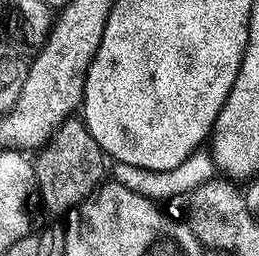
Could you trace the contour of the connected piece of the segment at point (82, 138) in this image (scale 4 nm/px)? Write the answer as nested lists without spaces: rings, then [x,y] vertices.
[[[66,119],[33,159],[38,196],[50,211],[66,214],[103,183],[106,163],[104,152],[98,142],[94,142],[94,134],[90,134],[83,119]]]

